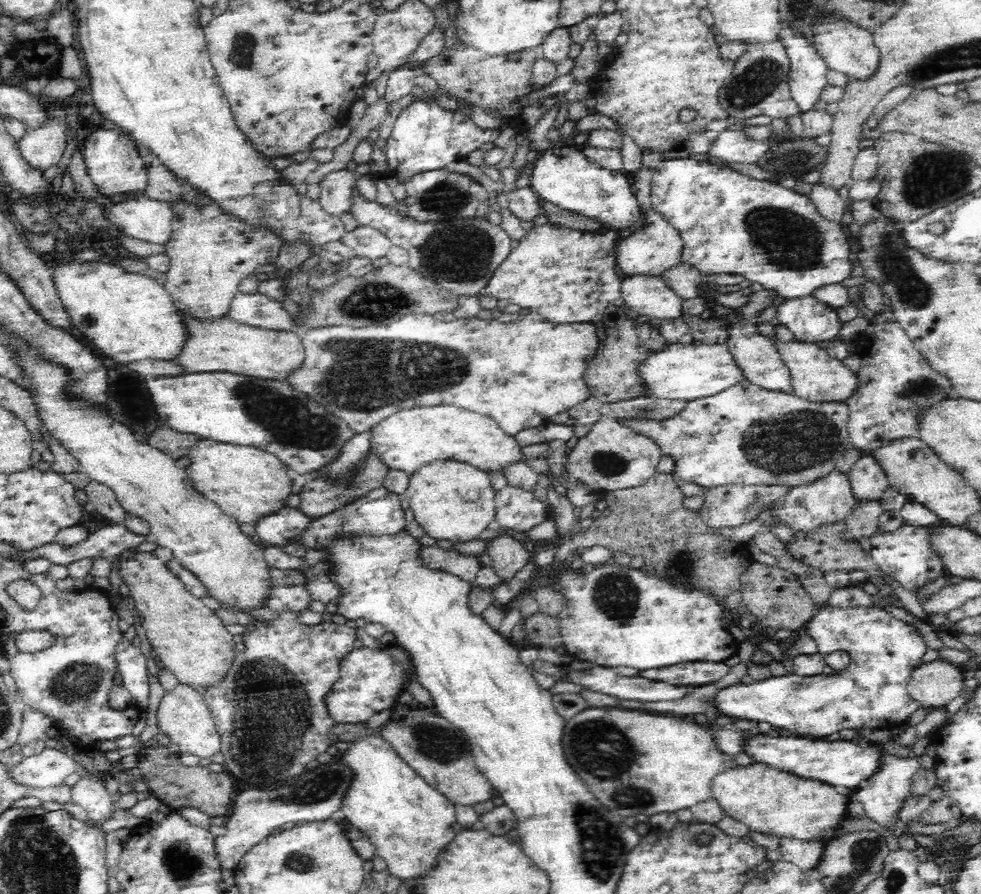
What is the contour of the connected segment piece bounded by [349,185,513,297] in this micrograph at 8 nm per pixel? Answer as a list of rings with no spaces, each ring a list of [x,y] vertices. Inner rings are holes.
[[[356,185],[352,187],[352,206],[349,212],[356,219],[356,222],[358,222],[358,226],[375,228],[386,235],[393,245],[406,249],[409,252],[408,266],[410,268],[414,269],[418,274],[433,280],[436,284],[446,286],[450,292],[460,297],[481,294],[494,272],[496,272],[496,269],[513,252],[510,236],[506,234],[500,224],[492,224],[486,216],[471,216],[468,218],[451,217],[448,220],[419,221],[410,217],[410,215],[400,216],[397,208],[383,207],[377,201],[366,201],[360,196],[358,186]]]

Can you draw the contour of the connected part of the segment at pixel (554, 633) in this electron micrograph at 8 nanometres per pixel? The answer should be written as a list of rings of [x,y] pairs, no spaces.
[[[534,613],[532,616],[528,616],[523,626],[525,640],[528,640],[530,644],[551,649],[563,646],[557,616]]]

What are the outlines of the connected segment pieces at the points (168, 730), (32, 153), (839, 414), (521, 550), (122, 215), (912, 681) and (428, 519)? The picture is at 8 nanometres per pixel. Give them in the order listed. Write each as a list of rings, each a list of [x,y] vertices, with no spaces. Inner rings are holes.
[[[179,683],[170,691],[165,691],[157,708],[157,726],[172,743],[172,747],[193,754],[198,758],[209,758],[221,750],[221,737],[213,721],[211,710],[205,703],[203,694],[192,685]]]
[[[48,118],[39,128],[26,131],[18,141],[22,158],[44,172],[58,164],[68,144],[70,124],[60,118]]]
[[[740,379],[736,384],[730,385],[726,390],[712,396],[697,398],[688,401],[686,408],[673,417],[664,420],[654,420],[650,417],[638,417],[637,419],[619,418],[619,423],[626,426],[636,434],[641,434],[650,439],[656,446],[662,456],[670,456],[674,460],[674,470],[672,474],[688,483],[694,483],[704,488],[714,488],[714,486],[726,486],[726,484],[748,484],[752,487],[767,486],[786,486],[790,489],[799,485],[814,484],[816,480],[826,479],[831,473],[835,472],[837,461],[842,457],[848,448],[849,430],[847,429],[847,420],[849,419],[849,406],[845,400],[831,401],[811,401],[801,396],[789,392],[782,392],[774,389],[767,389],[752,384],[749,380]]]
[[[498,534],[486,542],[486,553],[492,556],[491,567],[498,573],[500,582],[512,580],[528,562],[530,551],[525,543],[510,534]]]
[[[144,194],[123,202],[112,202],[105,197],[98,202],[106,214],[105,218],[128,237],[154,244],[165,244],[170,238],[173,212],[168,202],[151,199]]]
[[[941,660],[923,662],[910,674],[907,691],[922,708],[942,708],[962,694],[964,673],[962,667]]]
[[[434,460],[411,474],[406,491],[400,496],[408,501],[416,522],[436,541],[472,541],[495,520],[496,490],[487,472],[460,460]]]

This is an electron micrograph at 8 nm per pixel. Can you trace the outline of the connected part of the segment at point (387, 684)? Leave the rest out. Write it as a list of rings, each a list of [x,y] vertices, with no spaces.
[[[398,644],[383,649],[361,647],[349,652],[340,663],[338,680],[325,698],[325,707],[336,723],[366,723],[371,716],[393,708],[408,684],[412,671],[409,654]]]

